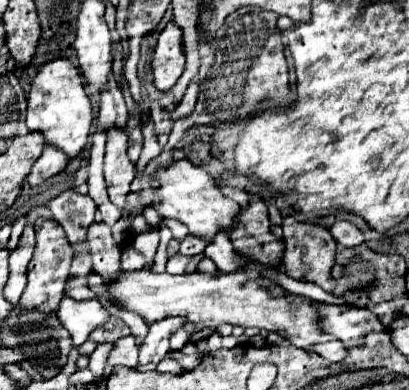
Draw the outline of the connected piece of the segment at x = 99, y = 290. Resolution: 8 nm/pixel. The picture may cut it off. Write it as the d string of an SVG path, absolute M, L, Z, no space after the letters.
M148 269L140 271L120 271L116 279L104 281L100 275L90 273L86 277L88 287L94 291L98 299L104 299L112 305L118 305L124 311L138 313L146 323L154 323L172 315L182 315L188 321L200 321L202 327L218 327L220 323L240 325L240 327L258 327L264 331L278 331L284 337L296 337L296 347L302 347L306 351L316 351L322 357L326 357L330 363L338 363L346 355L346 347L342 341L334 337L326 337L320 333L316 321L318 313L310 303L304 303L296 313L290 311L288 297L272 297L266 295L264 287L258 287L252 279L246 277L246 273L234 271L234 273L220 273L220 275L204 275L204 273L182 273L182 275L170 275L170 273L152 273Z

